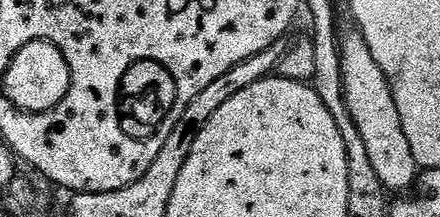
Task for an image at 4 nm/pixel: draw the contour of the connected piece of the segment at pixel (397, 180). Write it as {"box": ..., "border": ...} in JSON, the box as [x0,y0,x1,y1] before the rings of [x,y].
{"box":[338,26,420,193],"border":[[[343,26],[338,33],[344,101],[348,105],[348,113],[352,113],[352,121],[364,141],[372,170],[376,172],[376,177],[380,177],[380,185],[384,185],[390,193],[409,192],[418,182],[420,168],[412,153],[412,145],[408,145],[408,136],[404,134],[404,124],[400,122],[400,109],[396,109],[394,91],[386,79],[384,69],[376,65],[376,57],[372,57],[372,49],[368,49],[368,41],[364,41],[362,32],[357,26],[349,26]]]}

